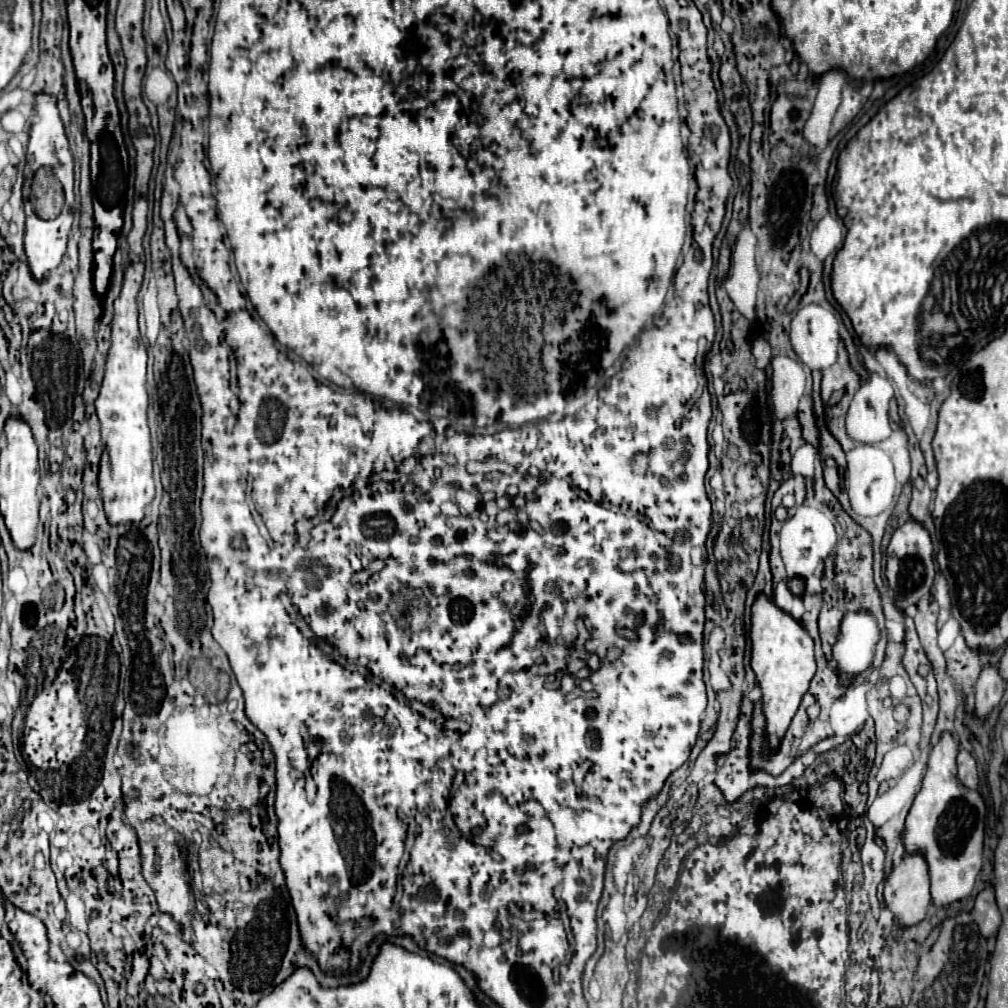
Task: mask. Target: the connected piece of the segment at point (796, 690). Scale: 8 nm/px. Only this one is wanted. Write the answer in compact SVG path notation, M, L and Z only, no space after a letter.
M758 596L752 606L752 670L762 690L762 704L766 716L766 750L776 752L790 720L794 718L802 696L808 692L808 684L816 672L814 642L800 622L784 614L770 598Z

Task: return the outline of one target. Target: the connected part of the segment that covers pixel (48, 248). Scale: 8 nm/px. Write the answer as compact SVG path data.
M26 206L26 234L24 234L24 252L28 256L30 274L36 282L42 282L44 276L54 270L64 252L72 228L72 210L64 206L62 214L56 220L42 220L34 214L32 206Z

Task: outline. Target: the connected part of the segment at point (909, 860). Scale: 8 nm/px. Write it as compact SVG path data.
M906 854L884 888L884 904L902 928L920 924L930 906L930 876L920 854Z

